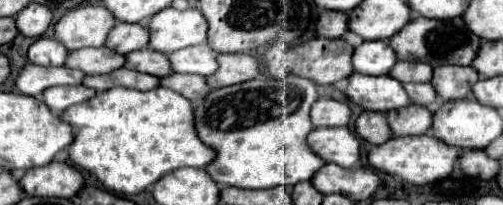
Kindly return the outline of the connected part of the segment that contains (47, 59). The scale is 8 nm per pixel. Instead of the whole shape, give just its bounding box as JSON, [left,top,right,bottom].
[27,37,69,65]

